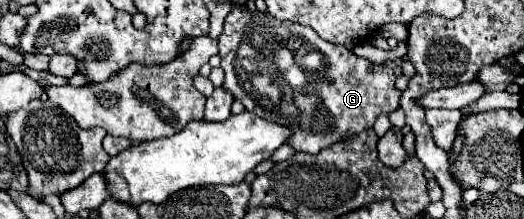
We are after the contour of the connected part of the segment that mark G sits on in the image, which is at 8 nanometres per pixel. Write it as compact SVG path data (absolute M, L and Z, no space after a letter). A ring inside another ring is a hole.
M268 17L268 21L224 21L218 43L226 73L224 89L232 91L234 99L242 101L248 111L290 127L294 137L288 143L296 151L320 153L338 141L370 129L378 115L400 107L398 99L402 91L394 87L396 75L388 65L376 65L356 57L344 45L320 39L310 27L284 23L274 17ZM254 27L256 33L258 27L264 33L260 35L260 47L258 35L254 39ZM310 51L318 51L326 59L326 67L320 73L302 67L302 57Z

